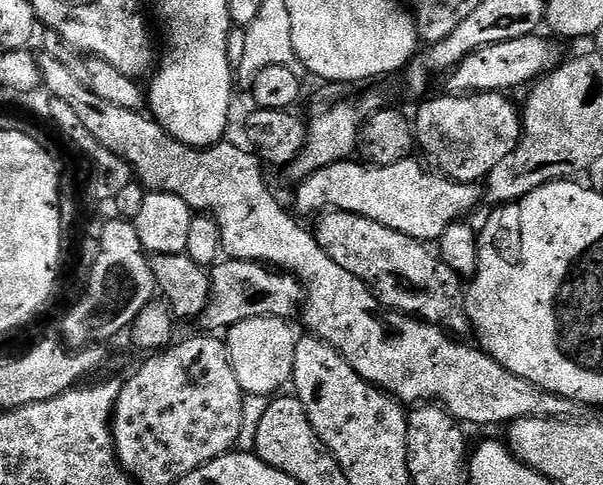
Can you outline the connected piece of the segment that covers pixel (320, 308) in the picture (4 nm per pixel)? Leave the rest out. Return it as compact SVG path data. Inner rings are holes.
M45 52L39 53L37 55L37 60L38 66L42 70L42 86L45 87L45 89L50 89L50 91L48 91L49 97L64 100L64 104L68 104L68 108L72 108L72 112L76 112L76 116L80 116L80 124L84 124L84 128L88 128L88 132L92 132L94 139L100 144L104 144L104 148L108 148L108 152L112 152L117 158L121 158L122 161L130 167L133 177L137 179L147 191L155 194L180 196L180 200L187 202L191 210L197 212L199 215L209 216L214 219L214 222L218 225L218 232L220 234L220 240L222 241L222 254L225 255L227 259L235 258L236 260L244 260L245 262L265 262L267 266L273 266L276 270L294 275L294 277L301 282L304 291L304 301L300 307L300 319L302 318L303 324L310 329L307 331L309 331L313 337L319 338L322 342L327 342L332 348L336 348L336 352L340 352L340 356L344 360L348 360L348 364L352 364L354 371L356 371L356 373L366 382L370 382L373 386L378 387L379 390L389 394L391 398L397 398L398 401L403 404L422 404L429 400L431 403L443 406L453 418L458 419L459 423L465 424L467 427L498 426L501 422L503 422L503 424L509 424L521 418L561 418L563 420L574 420L579 417L579 403L568 400L564 396L556 396L547 390L541 390L538 386L533 386L528 380L524 380L520 376L508 372L508 368L504 368L497 360L491 358L490 355L481 348L475 348L473 345L471 345L472 347L461 346L456 339L449 338L449 336L442 331L445 329L443 329L441 325L432 322L423 322L421 318L411 318L408 314L401 314L398 310L390 310L387 306L382 305L381 300L379 300L359 278L352 276L352 272L347 272L345 268L340 268L340 264L336 264L336 260L332 260L328 256L328 252L324 252L324 248L320 248L320 244L315 240L313 233L311 233L307 227L305 230L304 227L298 226L297 220L299 221L299 219L297 217L294 217L295 219L292 218L286 212L285 208L266 191L266 182L262 179L262 170L264 171L263 163L259 161L249 149L246 149L247 151L241 150L240 147L233 146L230 140L223 140L219 142L217 146L208 146L205 148L195 148L188 144L184 144L180 140L176 140L162 125L154 121L153 117L147 116L145 113L136 110L120 108L116 104L108 104L108 100L103 100L102 97L96 96L96 92L92 92L86 87L85 81L83 81L81 77L75 76L71 70L64 68L64 64L60 64L60 60L56 60L50 54Z

